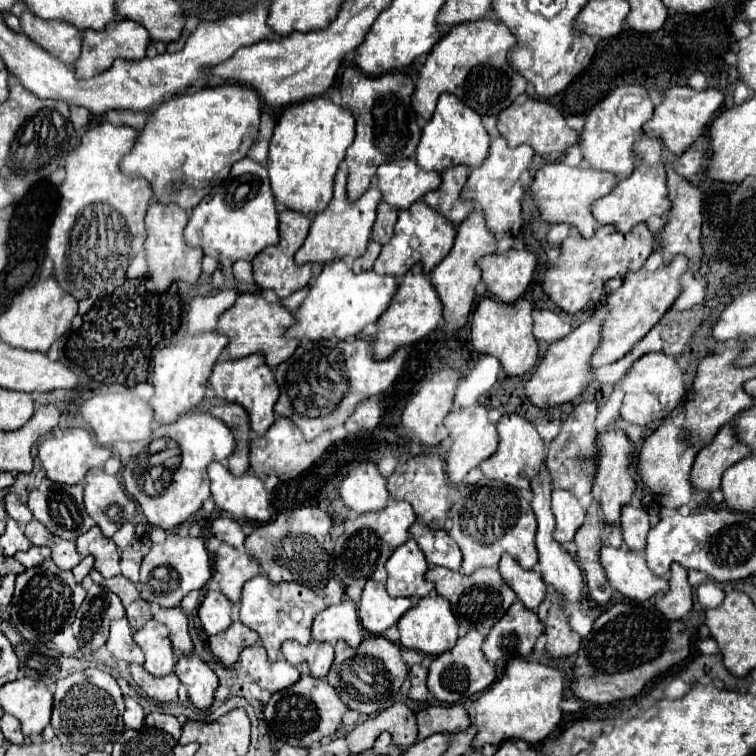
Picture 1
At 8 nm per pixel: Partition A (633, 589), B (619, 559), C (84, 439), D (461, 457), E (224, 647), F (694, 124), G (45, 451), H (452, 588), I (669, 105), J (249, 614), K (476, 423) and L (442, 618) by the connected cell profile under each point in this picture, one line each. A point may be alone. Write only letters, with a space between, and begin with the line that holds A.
A B
C G
D K
E
F I
H
J
L

